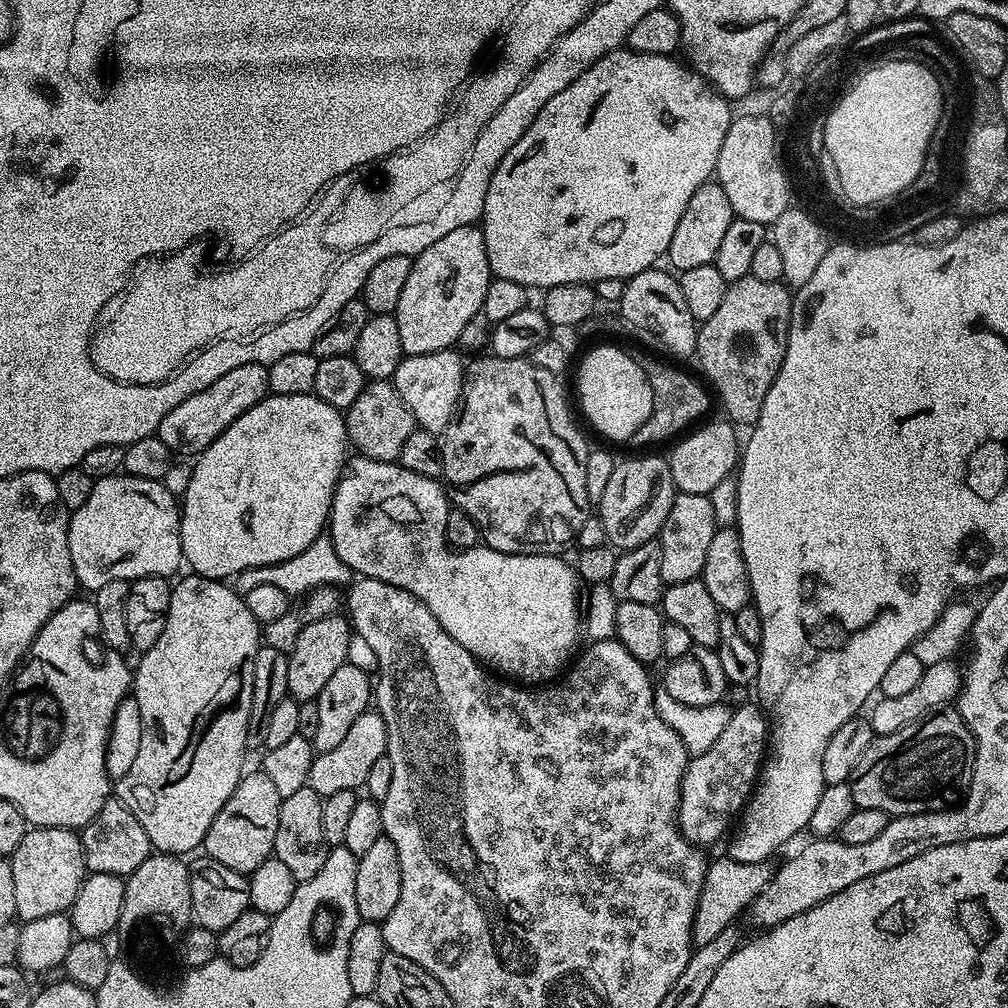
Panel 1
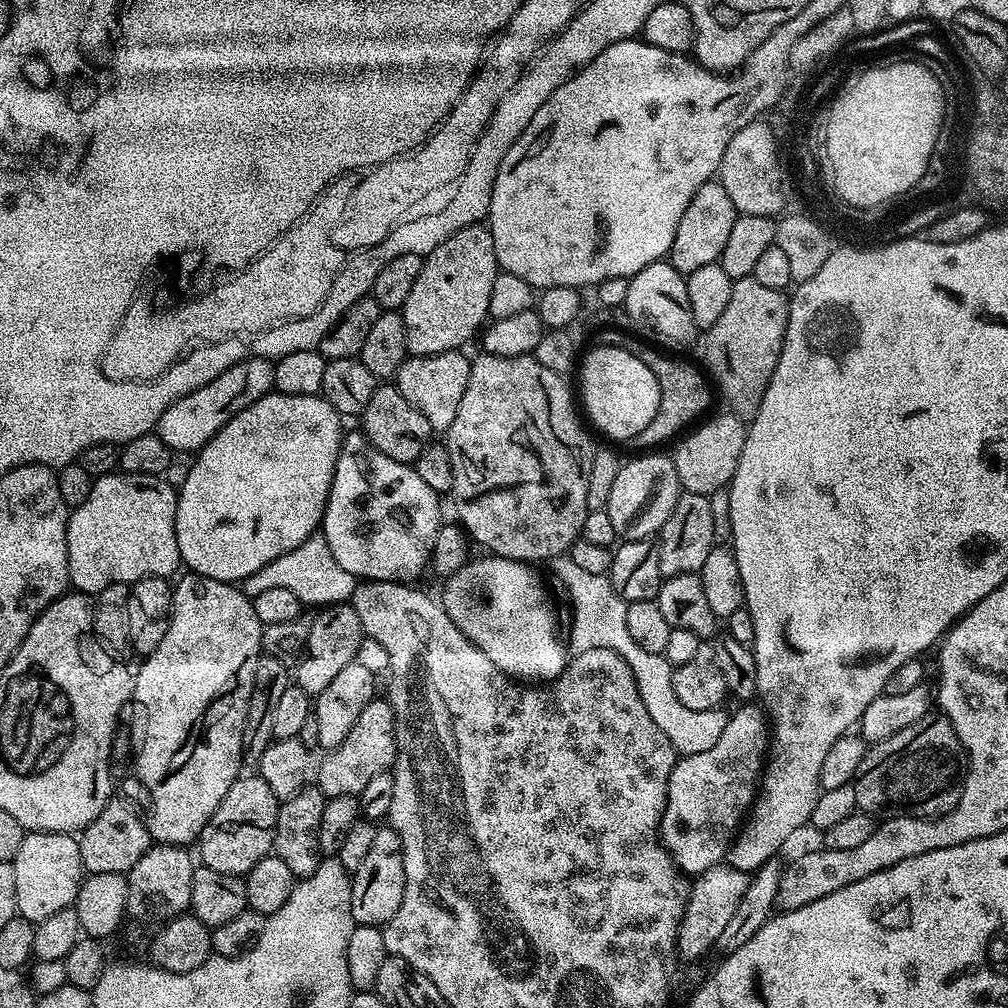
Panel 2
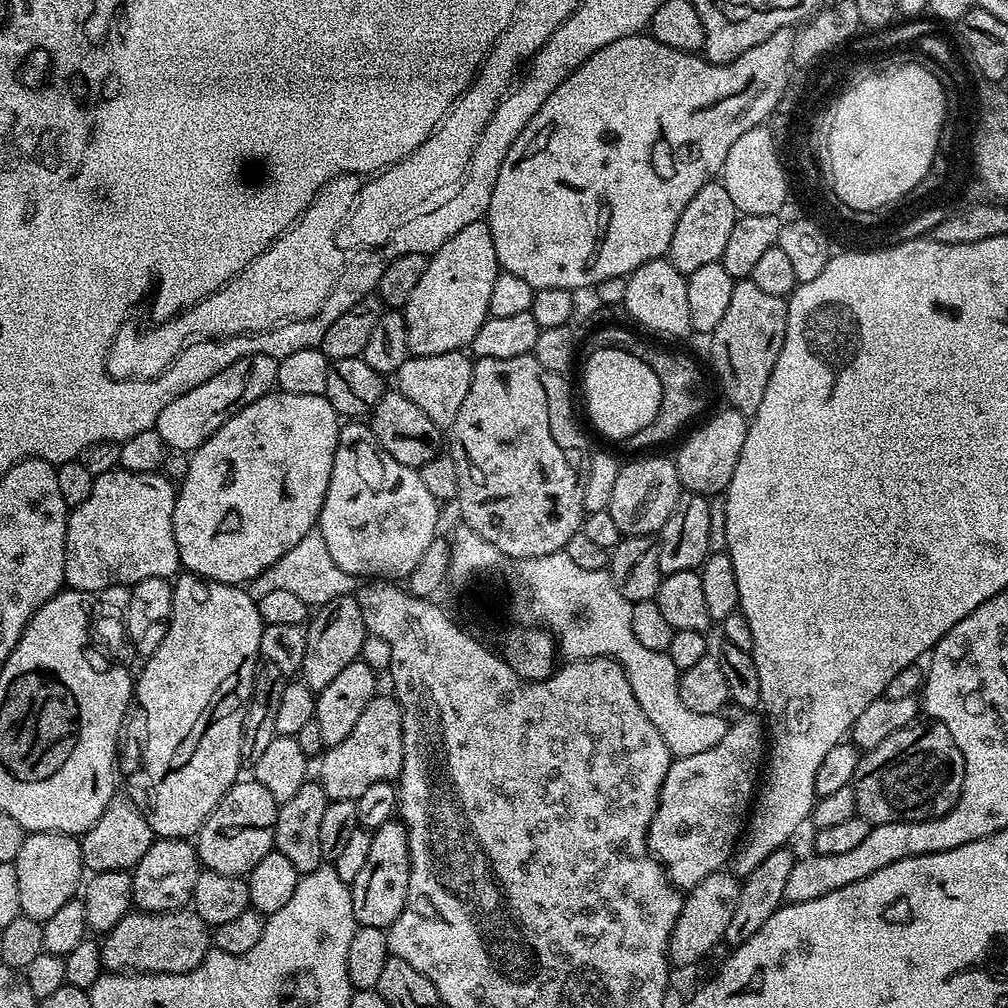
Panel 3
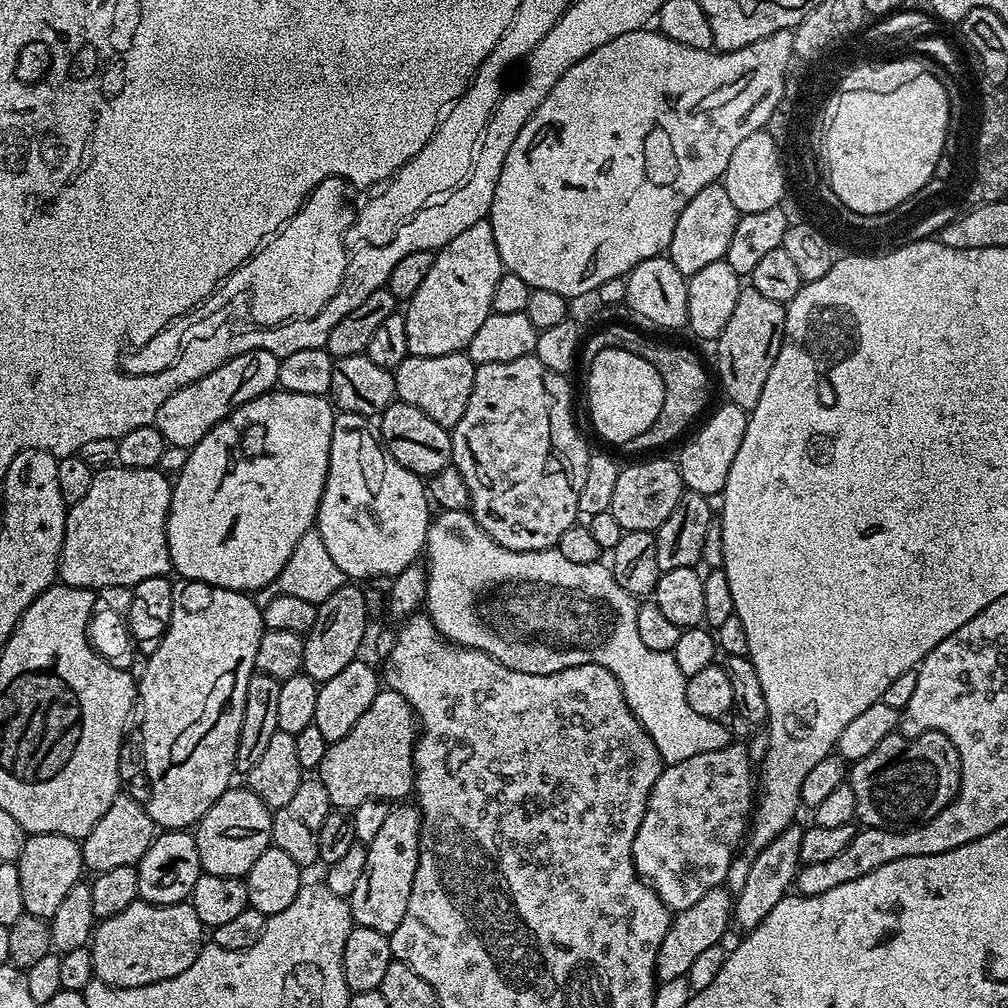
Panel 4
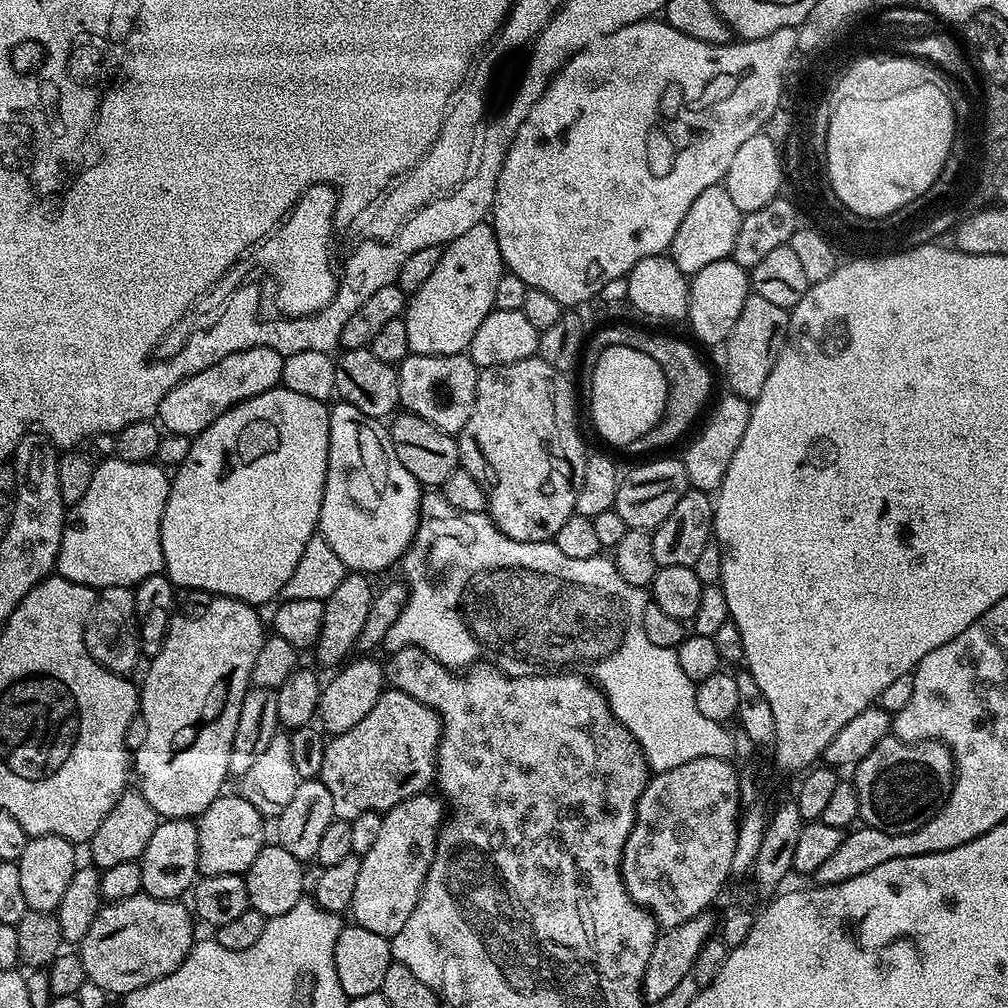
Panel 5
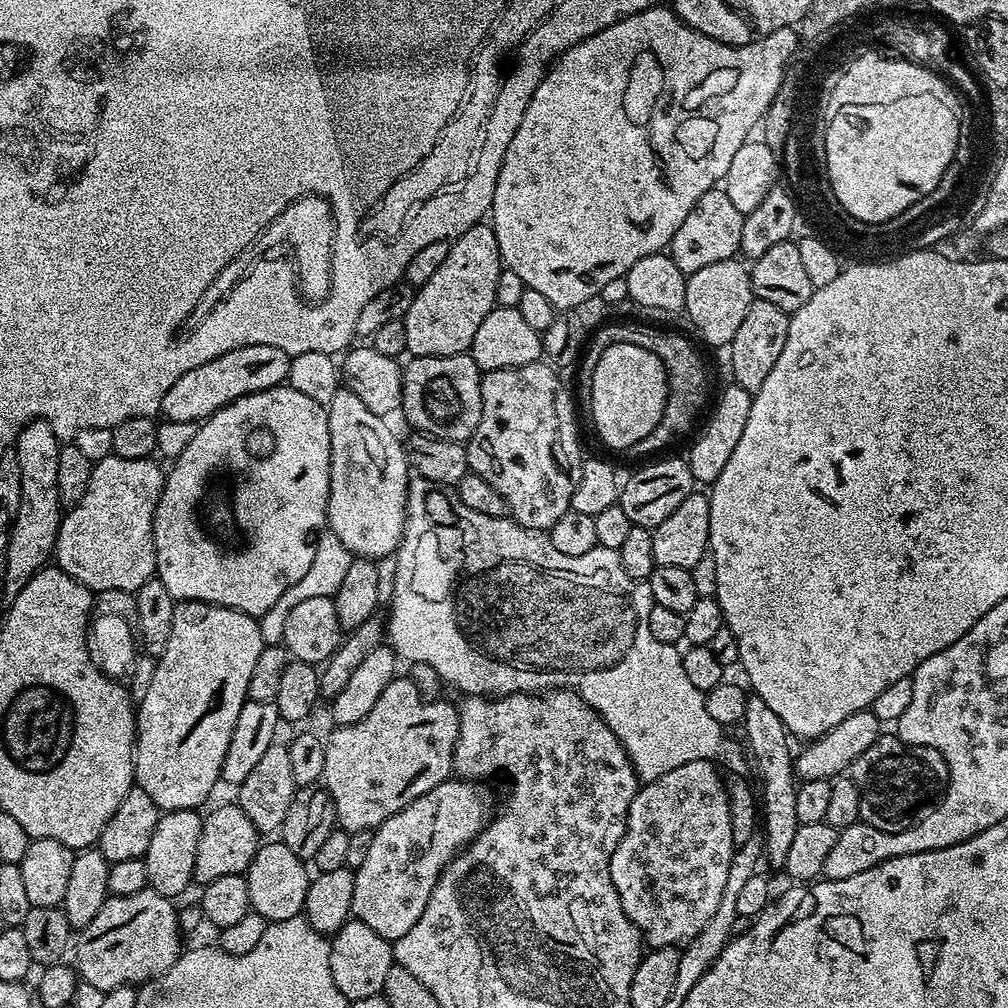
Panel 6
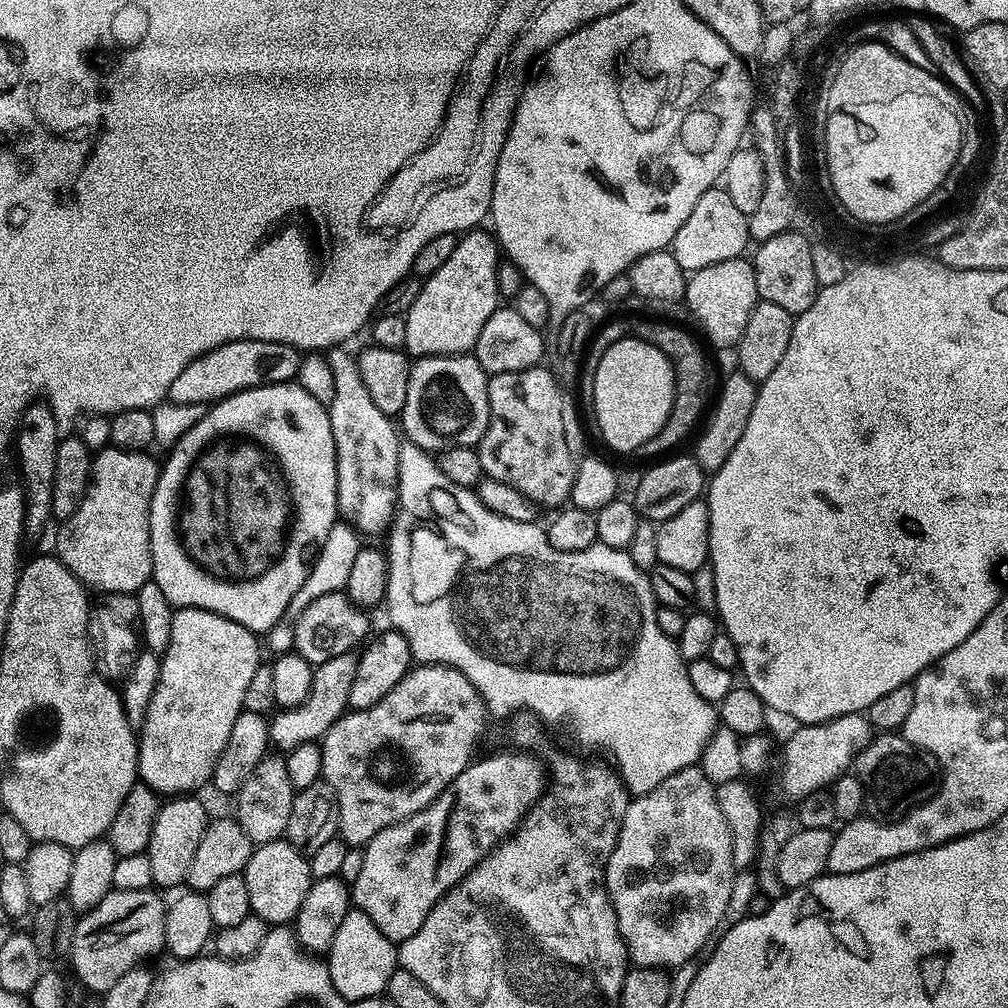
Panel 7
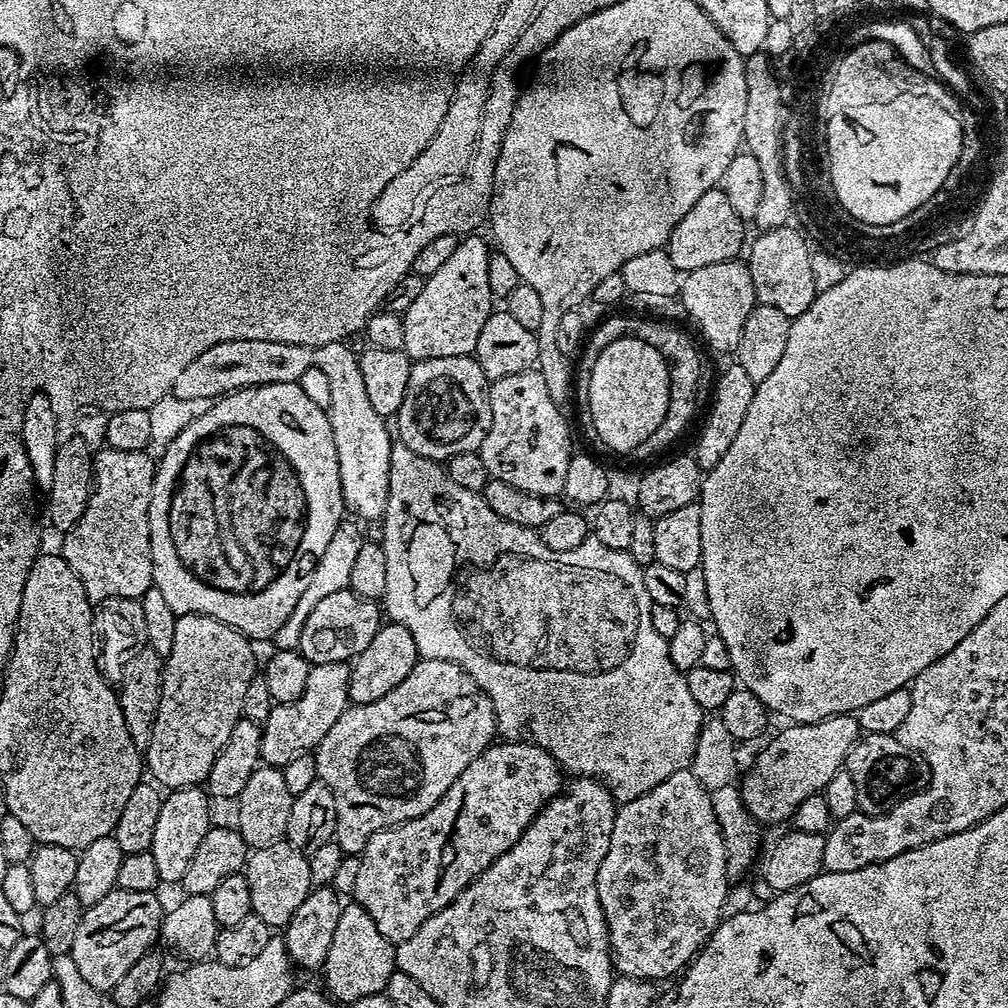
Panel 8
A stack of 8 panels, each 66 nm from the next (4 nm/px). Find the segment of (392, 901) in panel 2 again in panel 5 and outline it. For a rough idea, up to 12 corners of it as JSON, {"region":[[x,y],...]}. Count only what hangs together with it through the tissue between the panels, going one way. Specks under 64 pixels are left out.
{"region":[[443,801],[383,815],[353,900],[412,900],[435,856]]}

